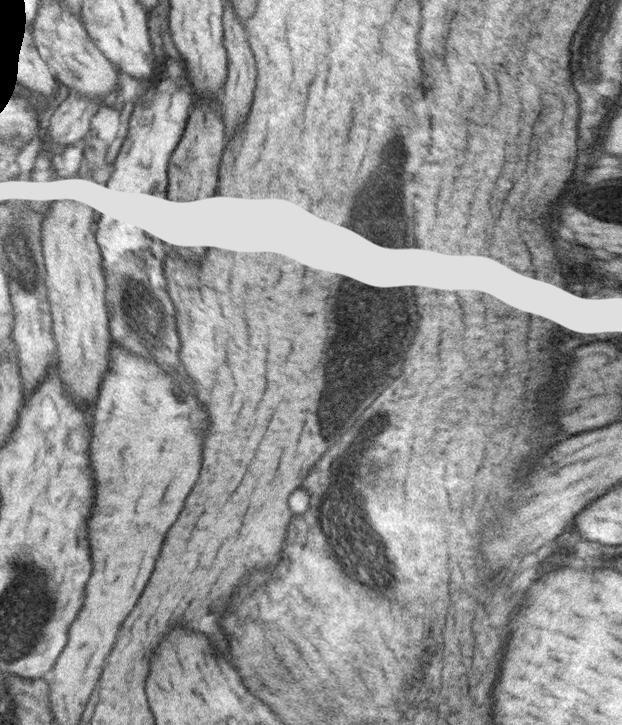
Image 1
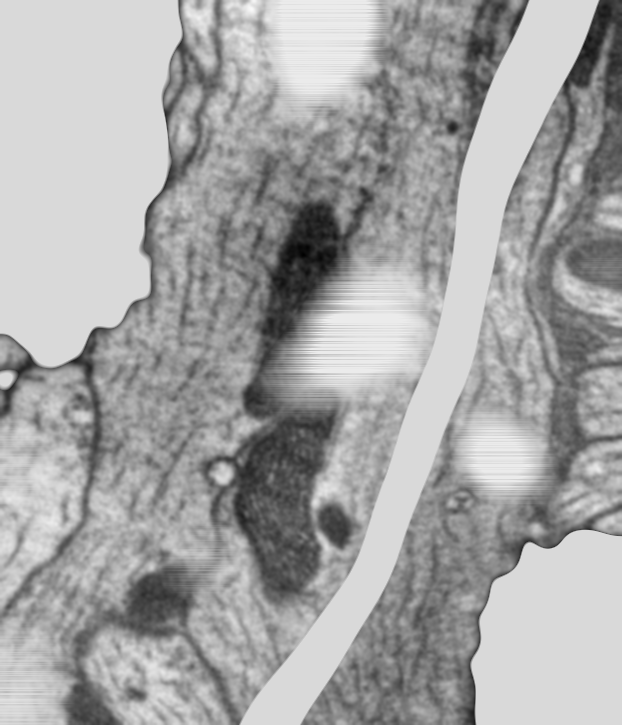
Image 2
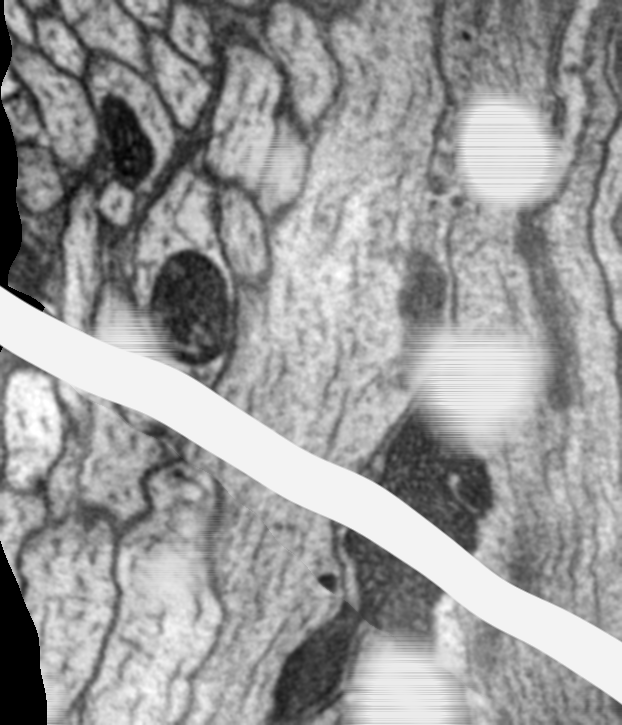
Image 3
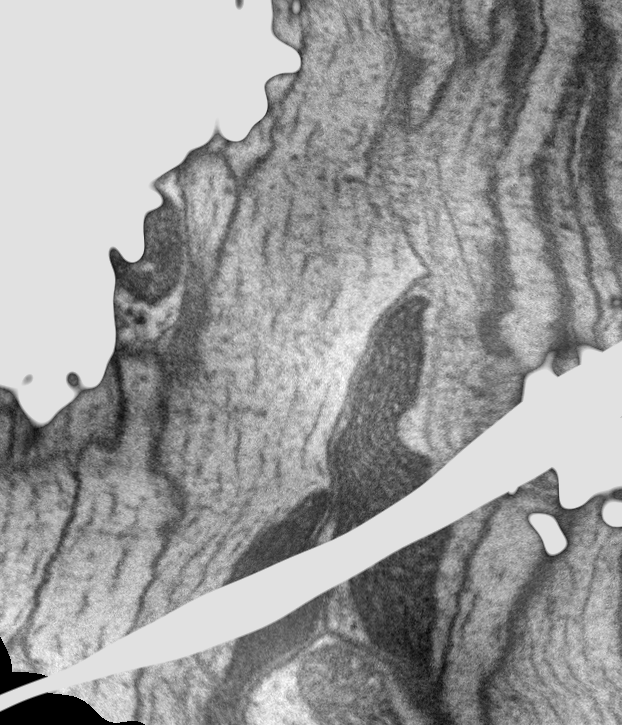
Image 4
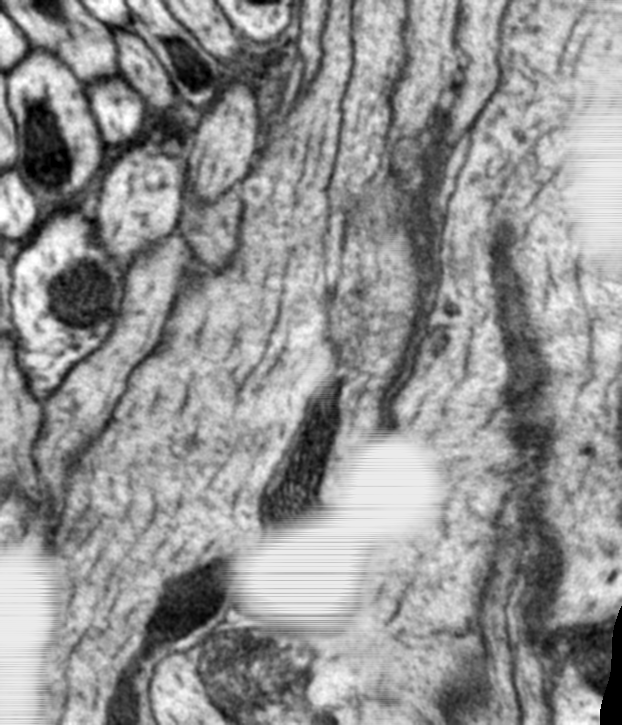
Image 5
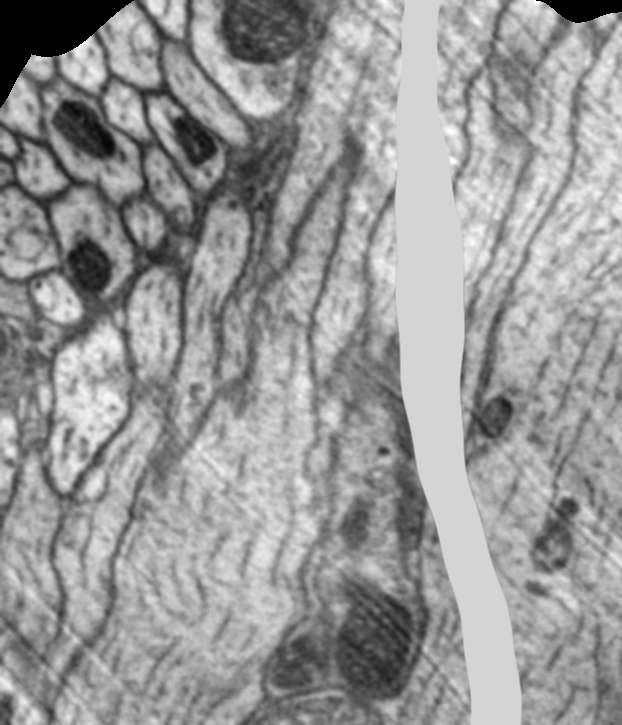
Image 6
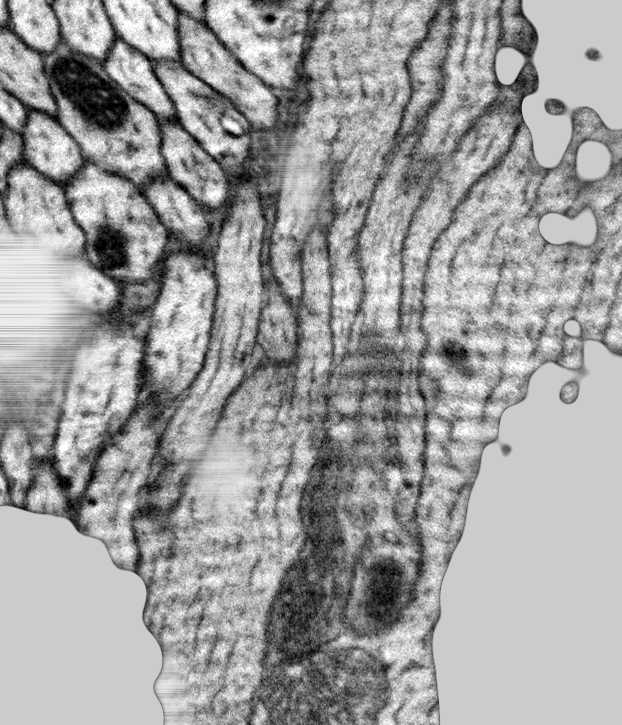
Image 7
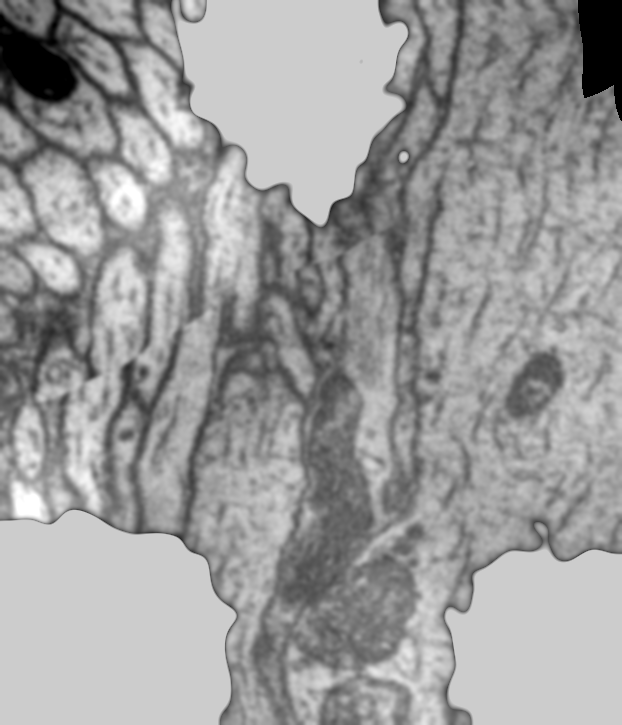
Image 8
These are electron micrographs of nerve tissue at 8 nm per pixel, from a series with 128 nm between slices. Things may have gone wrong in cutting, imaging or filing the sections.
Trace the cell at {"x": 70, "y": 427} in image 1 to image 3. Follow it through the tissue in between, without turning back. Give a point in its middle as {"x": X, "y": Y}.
{"x": 57, "y": 642}

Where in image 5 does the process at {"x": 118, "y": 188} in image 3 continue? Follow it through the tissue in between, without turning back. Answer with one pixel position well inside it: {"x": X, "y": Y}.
{"x": 9, "y": 205}

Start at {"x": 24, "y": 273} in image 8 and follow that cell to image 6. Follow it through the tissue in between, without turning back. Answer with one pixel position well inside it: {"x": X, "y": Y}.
{"x": 10, "y": 299}

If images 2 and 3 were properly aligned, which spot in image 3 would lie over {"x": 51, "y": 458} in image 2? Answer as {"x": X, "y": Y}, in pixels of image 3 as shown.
{"x": 185, "y": 550}

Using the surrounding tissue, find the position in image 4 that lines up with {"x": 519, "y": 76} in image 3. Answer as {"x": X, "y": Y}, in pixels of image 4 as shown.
{"x": 497, "y": 17}

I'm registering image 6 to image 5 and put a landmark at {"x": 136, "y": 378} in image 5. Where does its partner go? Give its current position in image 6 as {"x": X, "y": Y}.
{"x": 153, "y": 463}

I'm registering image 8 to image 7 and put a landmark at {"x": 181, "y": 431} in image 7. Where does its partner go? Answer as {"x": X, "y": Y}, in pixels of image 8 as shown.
{"x": 179, "y": 384}

